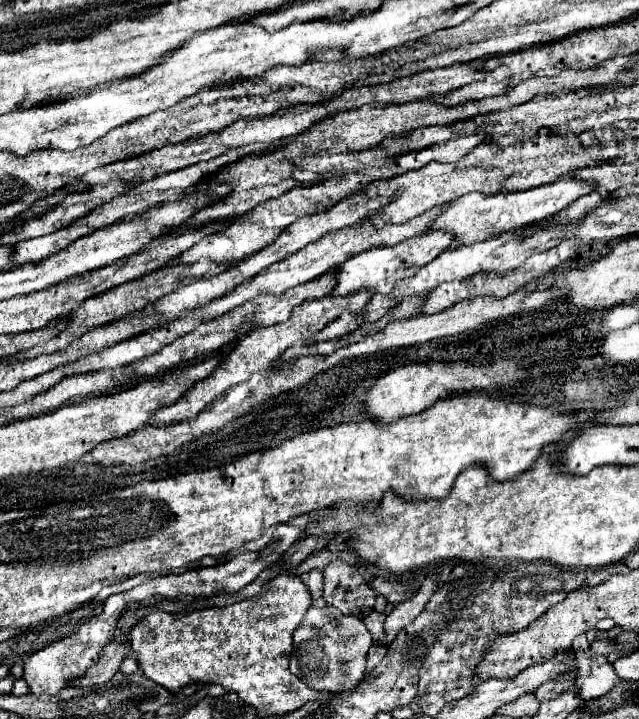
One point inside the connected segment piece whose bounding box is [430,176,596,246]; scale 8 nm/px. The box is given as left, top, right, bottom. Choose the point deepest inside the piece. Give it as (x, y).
(475, 217)

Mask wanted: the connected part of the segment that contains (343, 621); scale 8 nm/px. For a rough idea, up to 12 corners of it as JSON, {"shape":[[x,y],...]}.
{"shape":[[322,572],[292,634],[290,672],[312,690],[348,692],[366,672],[372,636],[328,608]]}

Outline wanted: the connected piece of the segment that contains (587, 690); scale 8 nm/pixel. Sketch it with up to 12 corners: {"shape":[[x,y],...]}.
{"shape":[[586,636],[572,642],[578,654],[576,688],[582,700],[600,698],[616,686],[612,662],[588,656]]}

